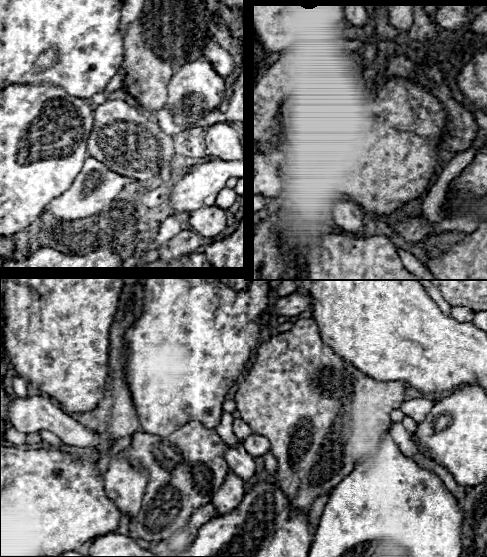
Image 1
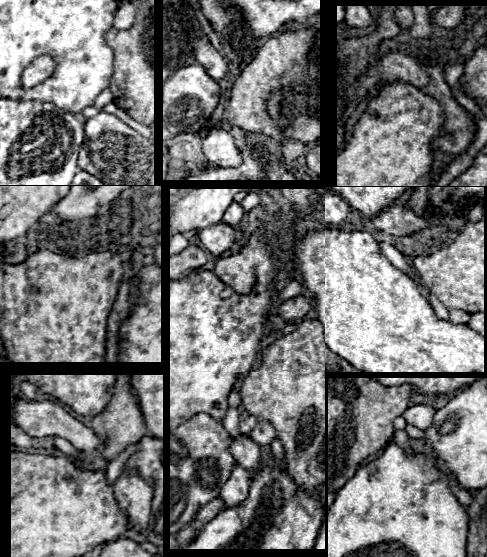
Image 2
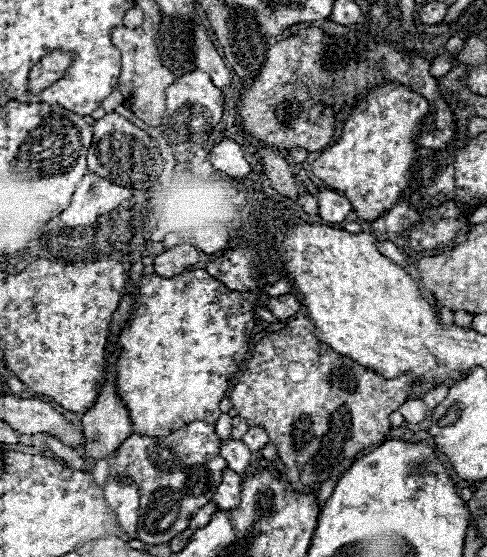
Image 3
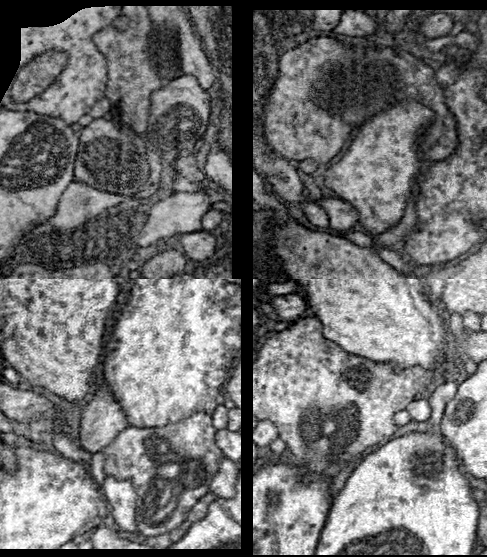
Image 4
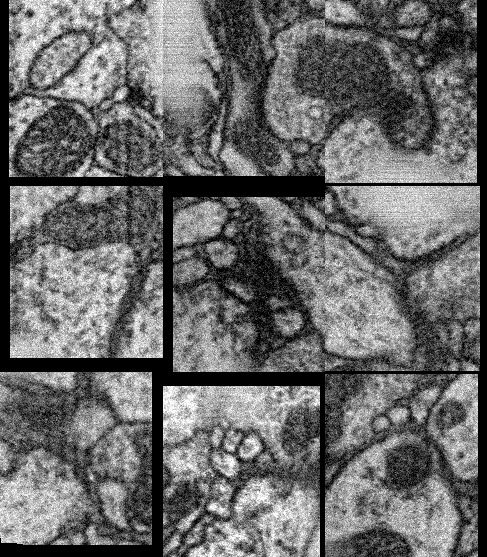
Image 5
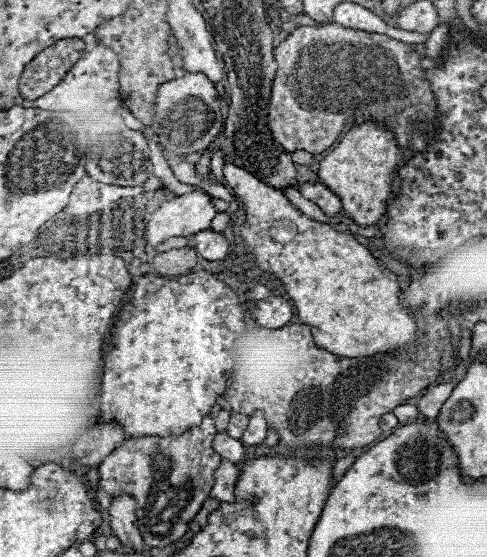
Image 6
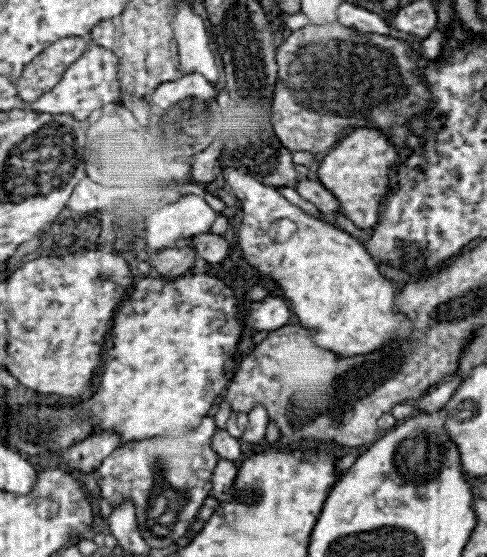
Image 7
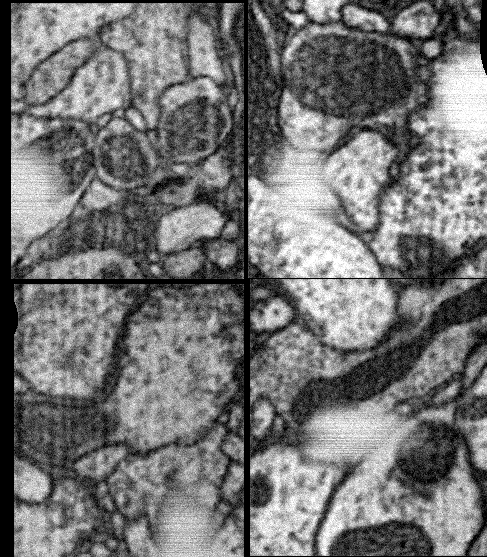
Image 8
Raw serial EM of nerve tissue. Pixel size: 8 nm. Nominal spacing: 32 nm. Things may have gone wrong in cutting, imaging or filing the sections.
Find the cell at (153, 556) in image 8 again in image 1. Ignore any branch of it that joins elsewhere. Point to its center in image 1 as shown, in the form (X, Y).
(125, 487)

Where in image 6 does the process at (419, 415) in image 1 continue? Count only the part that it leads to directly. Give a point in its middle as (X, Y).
(406, 413)

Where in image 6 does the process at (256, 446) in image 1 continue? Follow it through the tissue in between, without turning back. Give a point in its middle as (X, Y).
(257, 431)

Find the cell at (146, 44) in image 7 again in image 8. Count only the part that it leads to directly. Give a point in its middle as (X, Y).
(151, 38)

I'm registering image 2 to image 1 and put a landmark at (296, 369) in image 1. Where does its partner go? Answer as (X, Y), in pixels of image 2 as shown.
(303, 370)

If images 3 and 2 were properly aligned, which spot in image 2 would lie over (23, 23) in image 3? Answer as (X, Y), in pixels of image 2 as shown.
(14, 22)

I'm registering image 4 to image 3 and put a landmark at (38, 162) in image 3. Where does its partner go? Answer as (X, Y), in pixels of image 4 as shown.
(26, 167)

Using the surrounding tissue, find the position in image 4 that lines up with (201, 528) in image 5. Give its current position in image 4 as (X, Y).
(204, 505)

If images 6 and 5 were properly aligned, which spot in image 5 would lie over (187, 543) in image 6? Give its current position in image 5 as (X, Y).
(181, 556)

